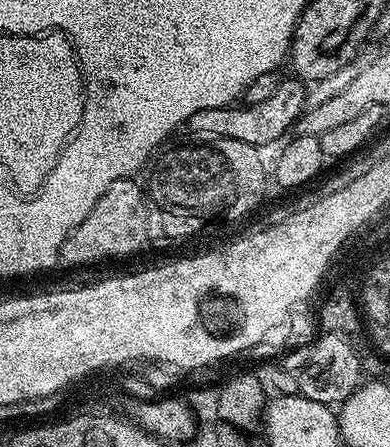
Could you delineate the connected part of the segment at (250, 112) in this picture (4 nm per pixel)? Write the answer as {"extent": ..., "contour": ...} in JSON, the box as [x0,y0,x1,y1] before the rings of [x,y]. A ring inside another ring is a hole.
{"extent":[185,77,305,148],"contour":[[[297,77],[279,81],[275,94],[261,104],[231,104],[220,108],[204,108],[204,112],[196,112],[186,122],[185,133],[194,140],[207,142],[213,138],[240,140],[244,144],[252,144],[259,148],[267,148],[277,138],[285,139],[291,133],[299,115],[305,111],[305,88]]]}

